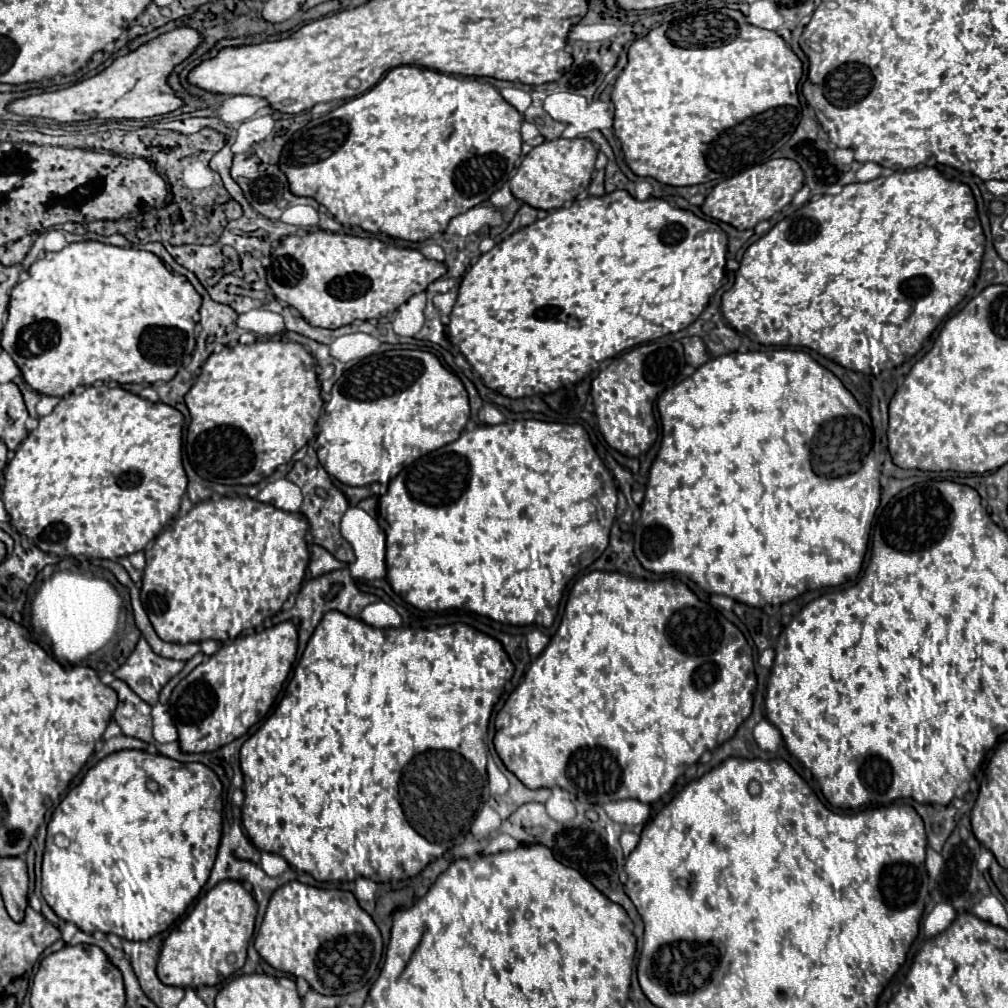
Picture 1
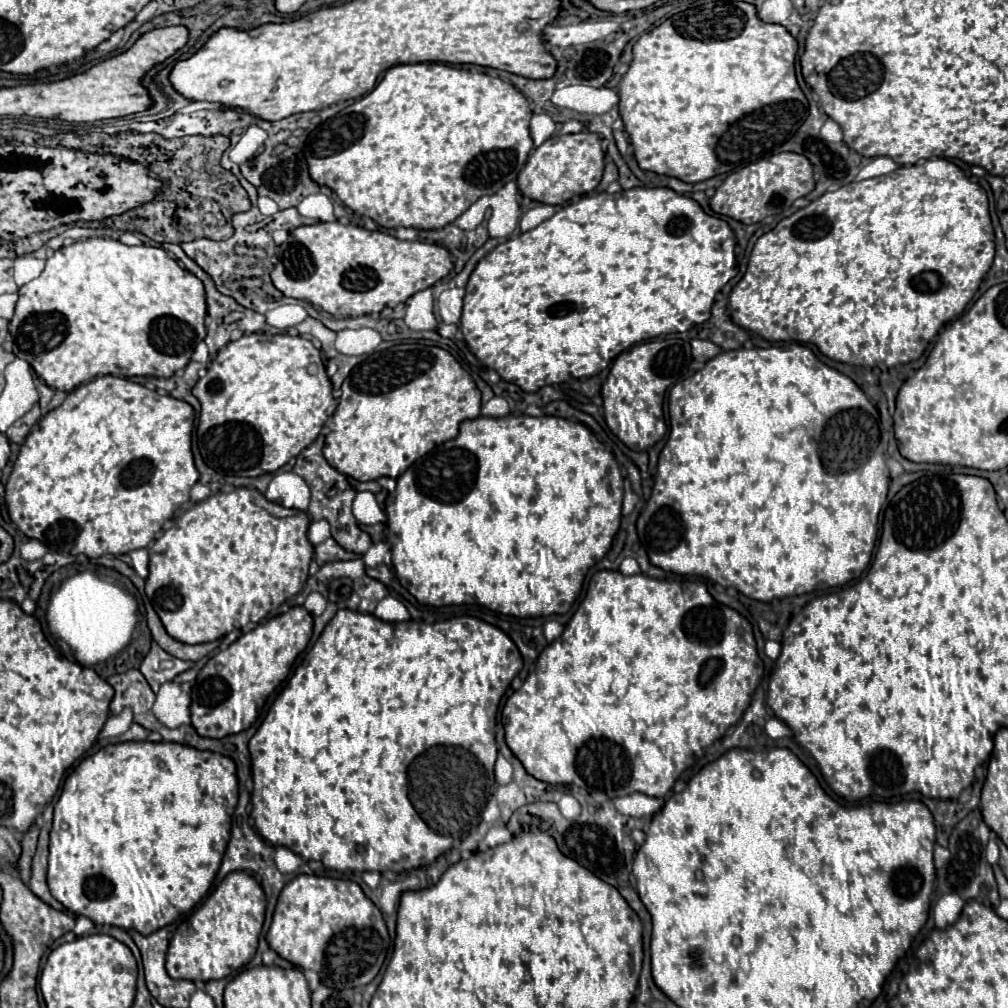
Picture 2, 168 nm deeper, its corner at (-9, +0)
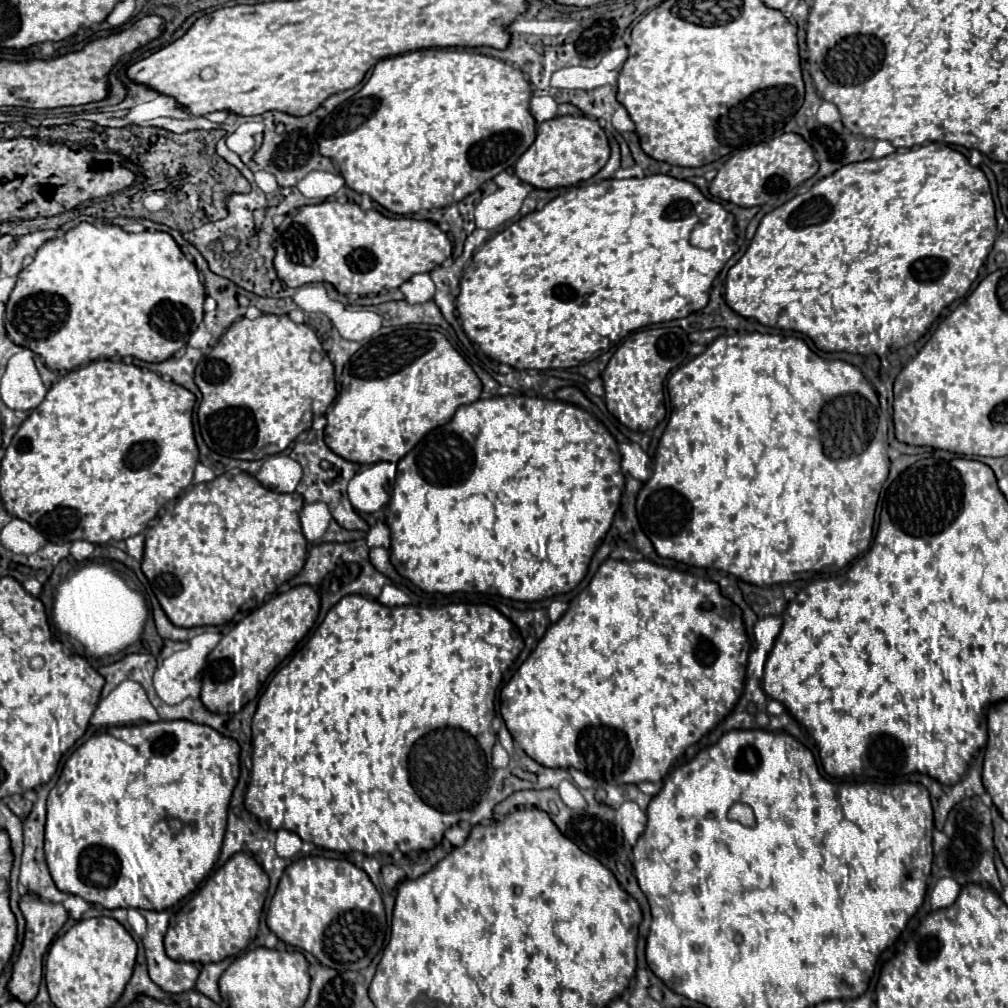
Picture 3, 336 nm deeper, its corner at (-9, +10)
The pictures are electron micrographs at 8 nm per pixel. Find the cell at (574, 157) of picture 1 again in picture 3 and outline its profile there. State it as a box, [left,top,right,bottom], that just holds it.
[516,116,610,190]

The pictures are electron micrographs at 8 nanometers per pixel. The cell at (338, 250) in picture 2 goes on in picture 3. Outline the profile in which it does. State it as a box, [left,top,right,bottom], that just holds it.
[274,200,452,296]

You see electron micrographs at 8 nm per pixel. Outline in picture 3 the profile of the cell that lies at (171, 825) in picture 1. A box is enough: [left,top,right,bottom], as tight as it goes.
[44,720,240,910]

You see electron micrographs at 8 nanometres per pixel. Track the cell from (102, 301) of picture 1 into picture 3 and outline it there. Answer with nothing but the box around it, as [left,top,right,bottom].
[6,222,206,370]

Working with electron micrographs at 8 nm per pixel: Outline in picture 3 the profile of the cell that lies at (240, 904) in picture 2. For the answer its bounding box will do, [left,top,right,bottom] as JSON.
[164,852,268,964]

